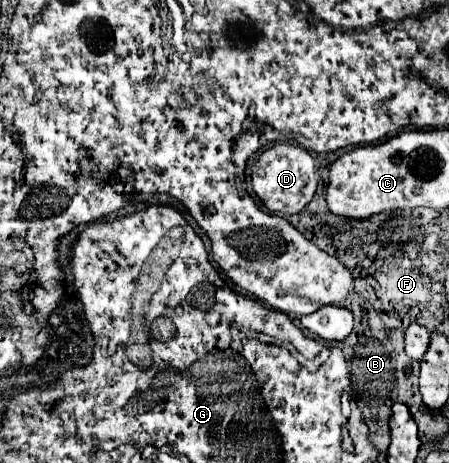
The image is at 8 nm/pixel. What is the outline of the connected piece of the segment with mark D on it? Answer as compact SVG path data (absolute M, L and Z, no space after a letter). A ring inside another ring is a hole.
M277 144L269 150L265 150L257 162L251 168L251 180L253 190L265 204L269 212L277 214L297 214L301 212L313 198L317 190L317 172L315 172L315 160L311 154L303 148L291 146L291 144Z

